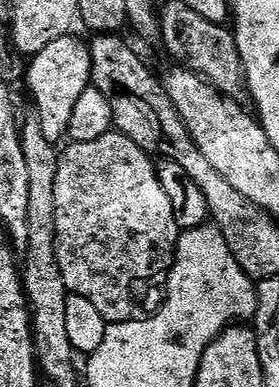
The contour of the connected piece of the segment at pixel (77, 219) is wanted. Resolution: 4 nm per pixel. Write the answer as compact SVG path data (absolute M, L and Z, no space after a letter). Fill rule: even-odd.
M110 132L99 136L99 140L69 142L64 149L60 151L58 174L55 176L55 256L59 264L59 272L63 272L63 284L69 289L70 294L91 300L92 306L96 307L96 311L105 318L107 323L130 321L134 317L133 285L136 282L145 282L156 274L164 275L172 267L173 256L177 252L179 231L175 224L175 212L171 208L171 199L167 196L167 192L163 192L163 184L159 184L154 159L146 150L139 148L135 140L131 140L125 134Z

